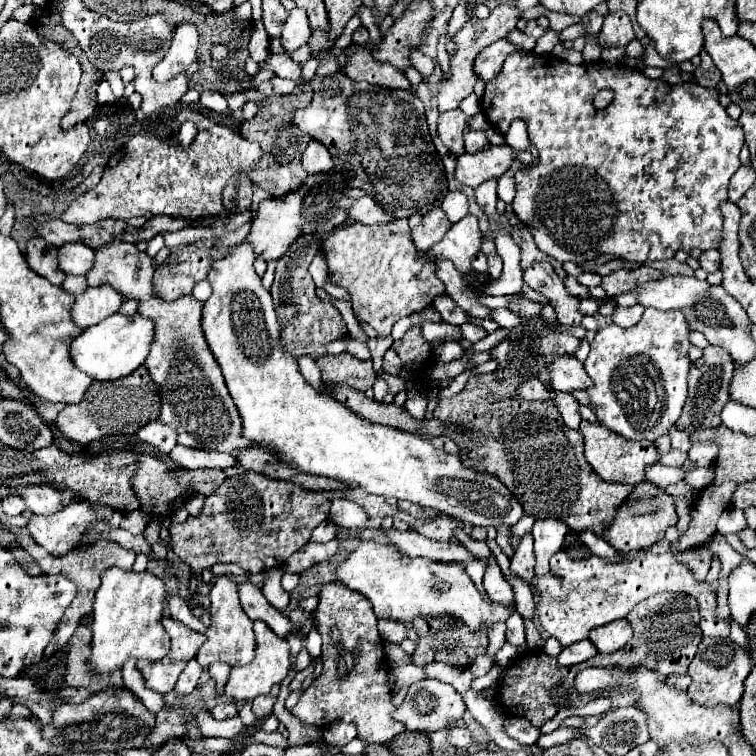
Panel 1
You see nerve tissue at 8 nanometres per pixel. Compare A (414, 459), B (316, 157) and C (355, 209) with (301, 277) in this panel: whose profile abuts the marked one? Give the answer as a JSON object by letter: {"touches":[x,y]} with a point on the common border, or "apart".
{"A":{"touches":[280,327]},"B":"apart","C":"apart"}

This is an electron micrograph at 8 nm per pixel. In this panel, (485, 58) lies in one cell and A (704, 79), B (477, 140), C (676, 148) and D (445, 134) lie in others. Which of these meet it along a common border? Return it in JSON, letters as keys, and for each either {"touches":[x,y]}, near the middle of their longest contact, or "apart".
{"A":"apart","B":"apart","C":{"touches":[505,59]},"D":"apart"}

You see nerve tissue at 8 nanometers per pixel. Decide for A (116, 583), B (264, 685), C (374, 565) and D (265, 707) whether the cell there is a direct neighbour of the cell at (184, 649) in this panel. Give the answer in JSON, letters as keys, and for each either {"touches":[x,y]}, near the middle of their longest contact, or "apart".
{"A":{"touches":[169,647]},"B":"apart","C":"apart","D":"apart"}

